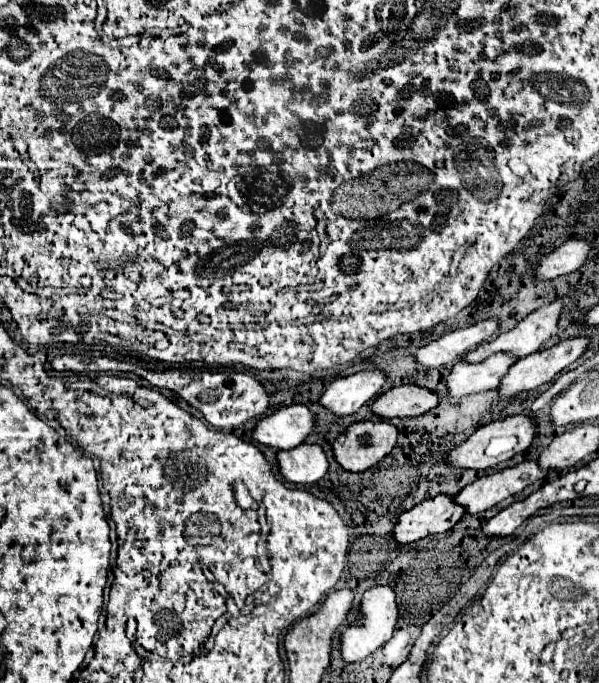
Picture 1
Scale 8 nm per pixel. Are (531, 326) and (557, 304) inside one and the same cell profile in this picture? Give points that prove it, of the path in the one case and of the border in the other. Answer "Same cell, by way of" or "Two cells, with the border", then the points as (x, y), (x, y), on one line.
Same cell, by way of (540, 315)

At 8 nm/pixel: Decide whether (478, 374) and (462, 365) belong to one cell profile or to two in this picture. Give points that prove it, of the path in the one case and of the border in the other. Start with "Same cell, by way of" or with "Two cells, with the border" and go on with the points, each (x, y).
Same cell, by way of (469, 375)

